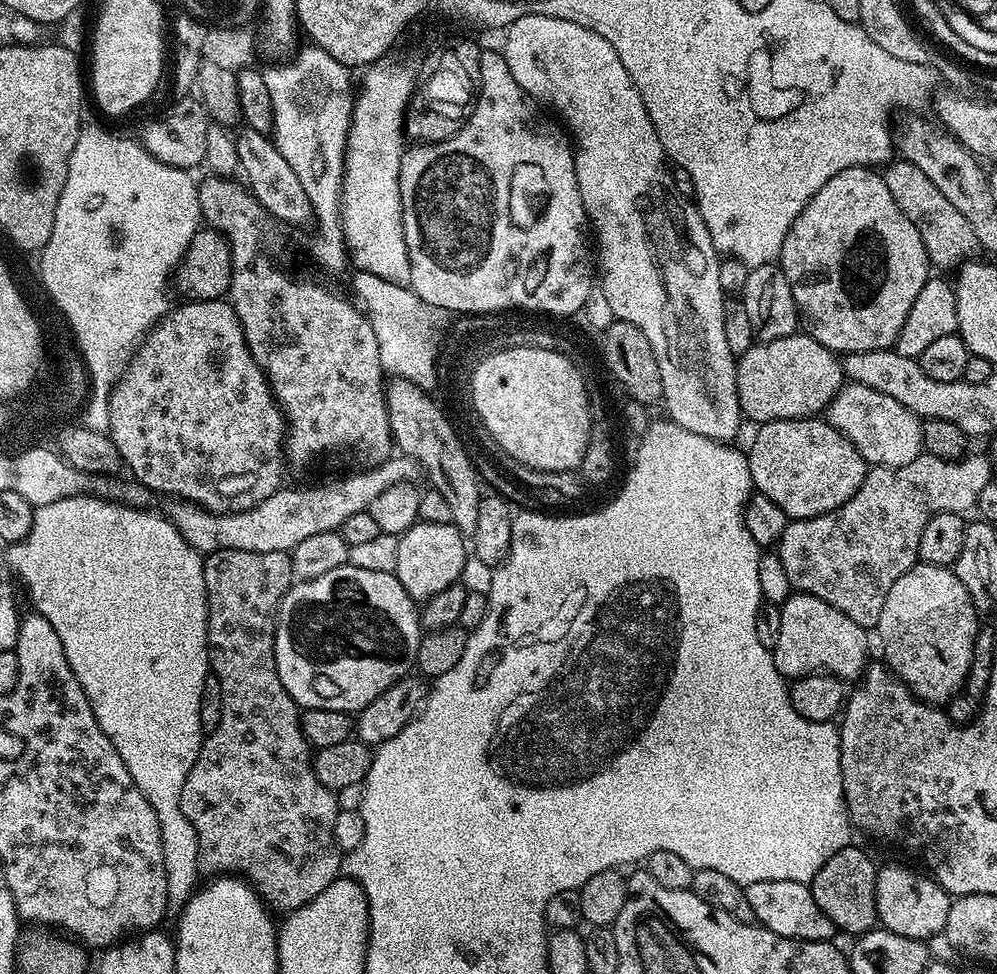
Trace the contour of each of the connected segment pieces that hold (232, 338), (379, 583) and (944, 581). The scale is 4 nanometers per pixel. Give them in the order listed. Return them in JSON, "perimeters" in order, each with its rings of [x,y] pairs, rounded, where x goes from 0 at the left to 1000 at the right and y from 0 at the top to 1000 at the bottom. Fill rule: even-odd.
{"perimeters":[[[[228,307],[219,308],[189,308],[182,316],[174,315],[168,324],[149,339],[147,345],[132,363],[120,389],[112,396],[112,403],[108,406],[108,438],[107,447],[111,448],[114,458],[118,462],[123,479],[132,484],[131,492],[138,497],[148,500],[149,506],[161,505],[168,511],[192,513],[200,522],[209,526],[242,526],[251,524],[267,511],[271,511],[286,496],[285,476],[287,465],[285,449],[287,447],[287,432],[285,421],[277,412],[277,406],[269,394],[269,388],[255,372],[251,359],[247,355],[247,347],[243,339],[243,331],[239,331],[239,322],[229,311]]],[[[348,578],[339,581],[339,585],[331,585],[327,589],[322,589],[319,593],[294,599],[283,614],[281,631],[277,634],[277,659],[275,662],[277,691],[283,704],[287,704],[287,713],[291,713],[291,717],[295,717],[295,721],[302,728],[318,727],[319,729],[339,729],[340,731],[359,733],[367,724],[375,721],[375,717],[379,717],[379,713],[383,713],[388,706],[395,704],[414,689],[422,656],[423,642],[418,617],[413,616],[411,610],[407,610],[407,606],[403,602],[403,598],[399,598],[396,587],[379,588],[374,585],[360,584],[359,581]]],[[[920,577],[889,610],[889,619],[877,646],[883,652],[883,661],[887,664],[886,681],[899,697],[914,708],[920,719],[936,725],[947,725],[954,715],[964,714],[969,692],[973,688],[973,676],[977,676],[977,655],[984,647],[984,633],[979,627],[977,618],[959,592],[954,582],[946,583],[936,579]]]]}

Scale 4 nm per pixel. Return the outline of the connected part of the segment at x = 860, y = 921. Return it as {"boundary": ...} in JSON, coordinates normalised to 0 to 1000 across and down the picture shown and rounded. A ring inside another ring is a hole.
{"boundary":[[[852,869],[841,873],[837,881],[828,881],[828,889],[816,897],[813,906],[816,926],[824,933],[824,938],[832,943],[832,947],[844,958],[855,957],[856,962],[872,957],[880,952],[879,939],[879,896],[881,887],[878,887],[865,872]]]}

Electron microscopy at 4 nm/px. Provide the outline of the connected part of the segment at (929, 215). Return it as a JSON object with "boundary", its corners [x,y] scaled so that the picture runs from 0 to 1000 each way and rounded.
{"boundary":[[[899,162],[886,174],[885,180],[897,207],[901,207],[901,216],[905,216],[905,220],[917,228],[917,236],[921,236],[929,253],[931,270],[936,276],[959,277],[978,264],[975,262],[981,259],[983,249],[981,244],[977,244],[977,236],[973,236],[973,228],[965,224],[964,218],[956,209],[949,207],[945,195],[941,195],[941,191],[937,191],[937,187],[933,187],[933,183],[921,175],[921,170],[909,163]]]}

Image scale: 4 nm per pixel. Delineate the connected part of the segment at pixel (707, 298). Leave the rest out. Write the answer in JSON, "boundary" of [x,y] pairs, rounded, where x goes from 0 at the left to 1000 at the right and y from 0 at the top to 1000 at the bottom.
{"boundary":[[[537,10],[531,11],[520,23],[516,23],[505,34],[506,46],[504,52],[508,60],[508,68],[512,68],[512,76],[516,76],[516,84],[528,92],[528,97],[543,108],[555,111],[553,114],[568,128],[573,143],[576,145],[576,159],[578,161],[578,178],[580,179],[580,199],[584,199],[584,211],[588,216],[593,233],[596,235],[596,246],[602,249],[603,259],[600,259],[600,292],[612,310],[612,318],[617,328],[632,331],[632,335],[640,335],[648,351],[652,351],[652,359],[656,359],[656,368],[660,368],[660,380],[664,380],[664,416],[670,422],[669,430],[682,439],[692,441],[692,446],[704,446],[713,452],[723,454],[737,453],[742,444],[742,406],[738,395],[738,372],[732,355],[728,351],[728,335],[726,334],[727,300],[721,290],[721,273],[723,264],[720,262],[716,248],[708,236],[708,228],[704,228],[704,220],[698,215],[697,208],[691,202],[685,201],[677,193],[674,186],[675,174],[666,159],[664,146],[660,146],[660,133],[656,133],[656,125],[652,125],[652,117],[648,117],[648,109],[632,80],[628,76],[628,68],[616,55],[616,47],[608,43],[596,31],[588,31],[588,27],[580,27],[580,23],[568,23],[564,18],[546,16]]]}

